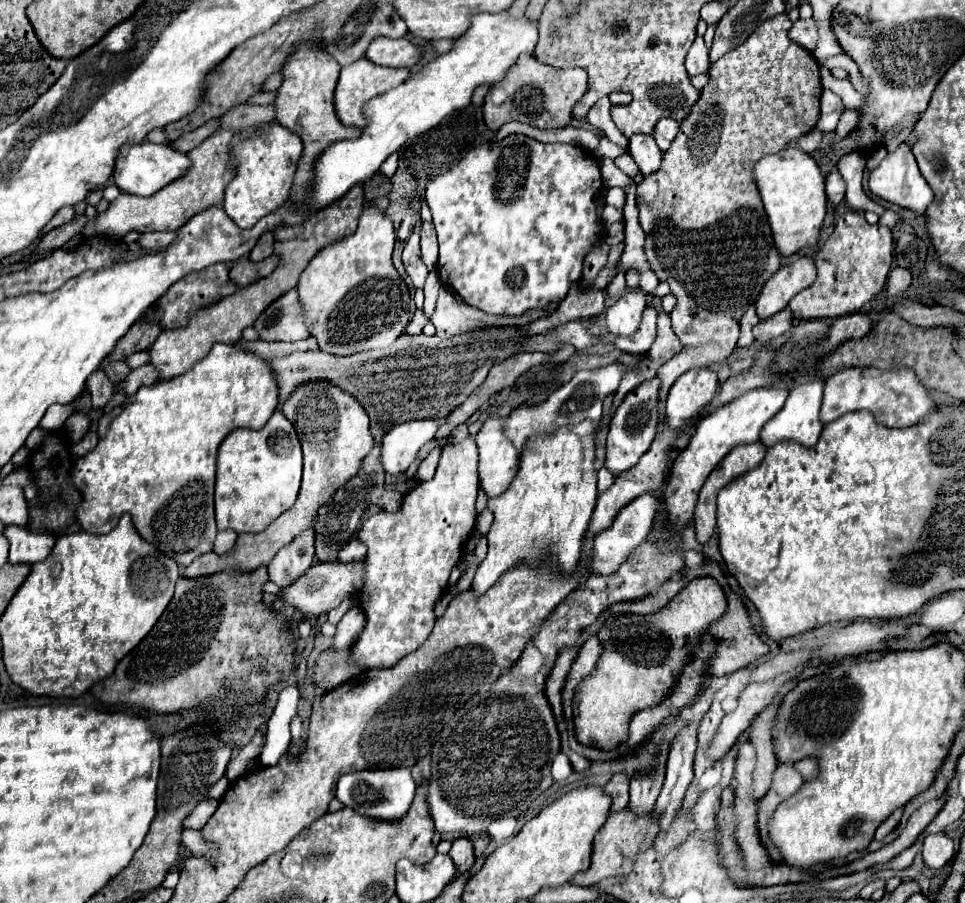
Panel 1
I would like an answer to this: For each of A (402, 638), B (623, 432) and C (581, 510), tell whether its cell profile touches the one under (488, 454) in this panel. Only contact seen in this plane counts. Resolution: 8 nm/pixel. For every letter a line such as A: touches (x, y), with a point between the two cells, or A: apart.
A: touches (478, 461)
B: apart
C: touches (511, 481)

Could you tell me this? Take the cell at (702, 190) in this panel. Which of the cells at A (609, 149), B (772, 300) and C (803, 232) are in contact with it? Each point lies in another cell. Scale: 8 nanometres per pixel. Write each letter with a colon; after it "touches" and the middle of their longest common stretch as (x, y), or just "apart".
A: apart
B: touches (765, 283)
C: touches (763, 203)

